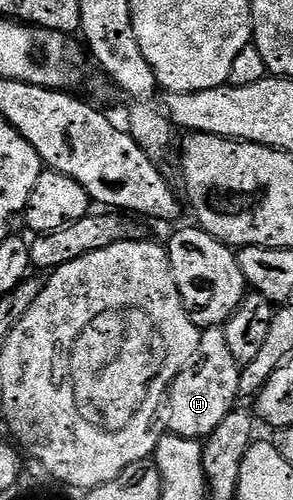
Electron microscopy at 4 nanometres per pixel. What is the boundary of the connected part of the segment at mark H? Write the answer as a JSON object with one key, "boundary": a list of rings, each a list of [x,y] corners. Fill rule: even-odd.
{"boundary":[[[207,327],[202,330],[197,353],[200,358],[192,365],[182,369],[173,378],[173,383],[167,392],[167,407],[173,410],[172,434],[201,441],[211,434],[215,429],[215,425],[219,425],[219,421],[223,421],[223,417],[227,417],[227,413],[233,410],[238,402],[237,377],[239,365],[235,361],[235,357],[231,357],[231,353],[227,349],[227,337],[221,327]]]}

